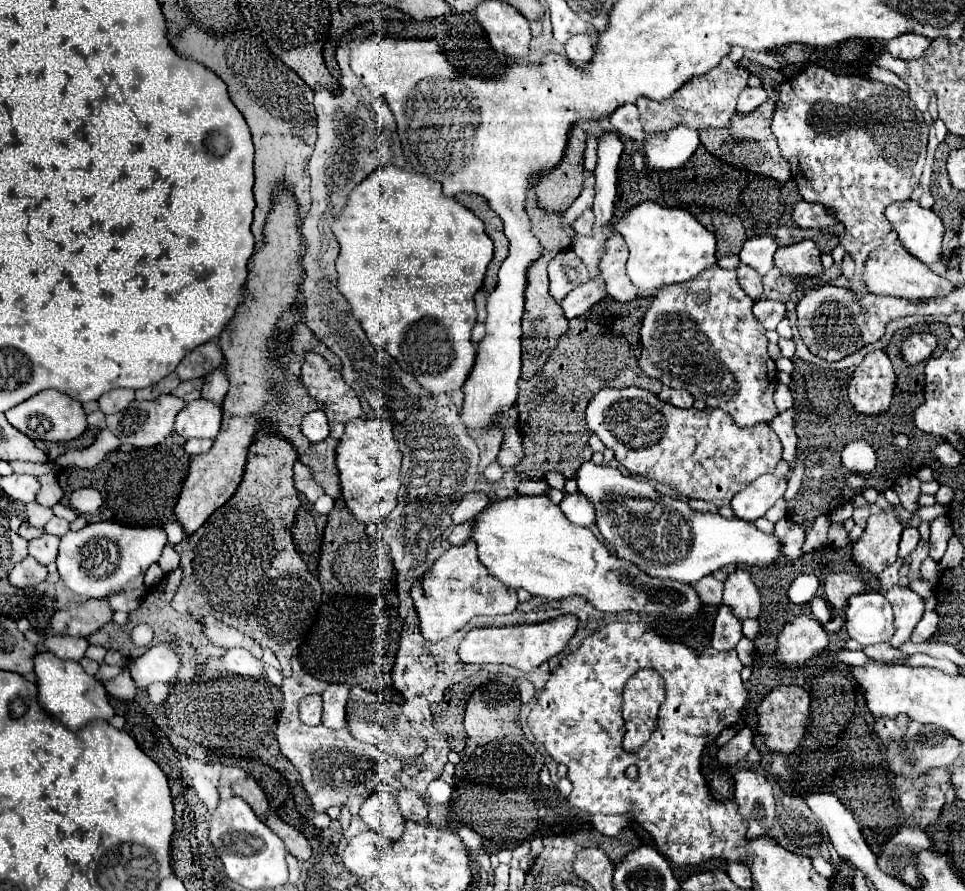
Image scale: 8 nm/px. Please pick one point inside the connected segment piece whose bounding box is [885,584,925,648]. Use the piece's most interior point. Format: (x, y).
(908, 607)

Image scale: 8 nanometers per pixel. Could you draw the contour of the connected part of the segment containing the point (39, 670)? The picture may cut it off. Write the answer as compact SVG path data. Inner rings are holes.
M37 652L33 656L33 672L37 676L37 702L47 712L53 714L63 726L77 732L91 724L93 720L109 722L115 716L115 710L109 702L107 690L103 684L97 682L95 676L89 676L79 662L75 660L61 660L53 652Z

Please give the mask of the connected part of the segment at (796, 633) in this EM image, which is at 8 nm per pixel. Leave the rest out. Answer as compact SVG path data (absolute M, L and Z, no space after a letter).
M799 616L779 632L775 660L781 662L783 668L799 668L807 660L827 652L827 646L829 634L825 628L809 616Z

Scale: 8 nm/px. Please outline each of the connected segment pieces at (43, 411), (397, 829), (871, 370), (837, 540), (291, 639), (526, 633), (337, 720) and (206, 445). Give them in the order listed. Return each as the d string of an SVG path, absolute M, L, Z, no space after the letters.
M43 390L41 394L21 402L19 406L5 412L11 426L15 426L19 432L33 440L45 440L45 442L67 442L79 438L87 430L87 420L81 404L75 398L69 398L61 394L59 390Z
M373 792L361 804L359 816L371 830L375 830L391 840L401 838L401 834L405 830L405 820L399 812L395 796L389 792Z
M875 350L863 358L849 382L849 400L855 410L877 414L889 408L895 388L895 374L885 350Z
M832 523L828 532L828 545L830 547L843 548L848 541L848 532L841 524Z
M263 424L253 436L245 474L233 498L225 502L217 512L213 512L207 522L193 536L189 536L189 540L175 546L181 556L183 580L173 598L173 608L179 612L189 612L193 616L213 614L227 626L233 626L239 632L255 638L261 648L269 648L277 656L283 668L283 676L291 676L289 660L297 646L303 642L303 636L313 624L317 608L321 604L321 582L309 574L291 538L295 510L299 508L297 490L293 486L295 460L297 452L293 444Z
M565 614L565 616L557 616L553 620L537 622L537 624L515 624L515 626L503 626L503 628L473 628L465 634L459 646L459 658L471 664L487 664L487 662L509 664L523 672L531 672L543 662L563 652L569 640L575 636L577 626L579 626L579 618L575 614Z
M329 684L323 696L323 724L329 728L345 726L345 702L347 702L349 686L347 684Z
M191 438L191 440L187 440L185 450L189 454L201 454L201 452L207 452L211 448L211 442L213 440L209 440L209 438Z

